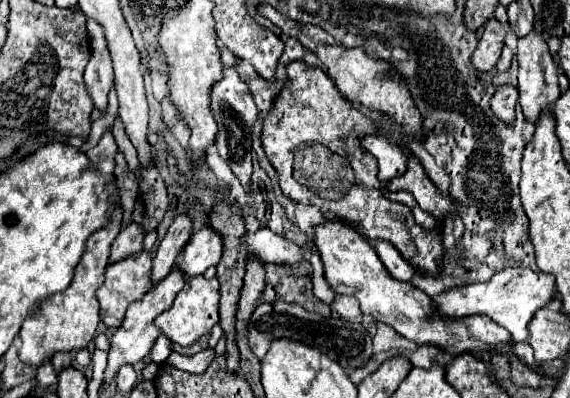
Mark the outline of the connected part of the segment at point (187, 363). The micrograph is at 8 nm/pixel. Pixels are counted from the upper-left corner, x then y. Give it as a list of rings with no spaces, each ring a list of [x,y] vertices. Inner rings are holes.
[[[205,349],[197,355],[181,355],[181,353],[171,353],[169,359],[165,361],[167,365],[173,365],[181,371],[193,373],[193,375],[203,375],[207,371],[207,367],[211,365],[211,361],[215,359],[215,349]]]

